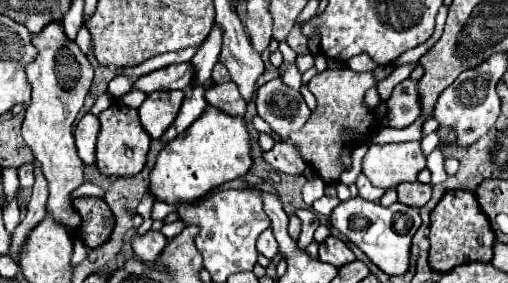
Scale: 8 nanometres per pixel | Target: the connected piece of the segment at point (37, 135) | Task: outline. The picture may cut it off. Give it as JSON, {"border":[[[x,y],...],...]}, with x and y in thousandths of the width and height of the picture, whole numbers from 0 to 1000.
{"border":[[[112,78],[89,92],[81,120],[69,120],[65,155],[77,170],[77,191],[69,219],[61,219],[49,247],[53,283],[65,304],[65,332],[45,424],[45,495],[61,523],[93,636],[93,664],[96,664],[93,749],[108,770],[112,792],[128,799],[132,820],[144,827],[140,933],[152,940],[171,912],[171,869],[159,855],[159,841],[148,834],[148,820],[159,799],[159,763],[144,735],[140,686],[152,657],[163,650],[163,572],[152,551],[152,523],[144,495],[144,431],[156,389],[163,382],[167,339],[175,325],[183,283],[183,233],[159,191],[156,163],[124,120],[124,92]]]}

